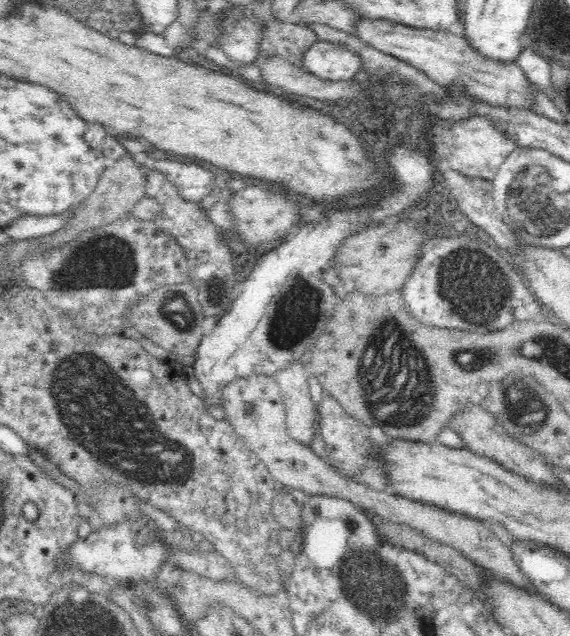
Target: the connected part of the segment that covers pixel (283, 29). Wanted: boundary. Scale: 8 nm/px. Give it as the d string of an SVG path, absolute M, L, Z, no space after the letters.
M278 21L267 23L259 42L259 52L263 56L283 56L296 66L302 66L304 52L317 41L317 34L306 24L298 21Z

